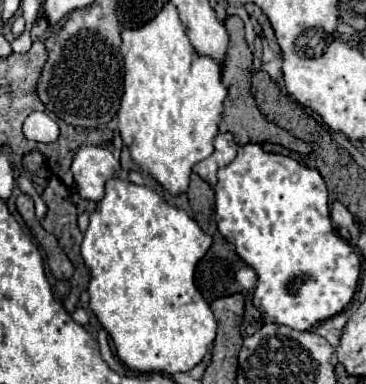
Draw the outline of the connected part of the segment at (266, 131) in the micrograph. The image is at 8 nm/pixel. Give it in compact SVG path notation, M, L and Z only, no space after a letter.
M228 16L224 22L228 36L230 36L230 46L228 46L228 54L226 60L222 64L222 84L228 90L228 96L224 100L224 112L222 112L222 122L220 122L220 130L222 132L230 132L234 136L234 140L242 146L248 142L274 142L274 144L282 144L284 148L290 148L294 152L300 154L308 154L310 146L298 138L294 138L290 132L274 126L272 122L268 122L258 106L256 100L250 92L250 76L252 76L252 52L244 40L244 22L238 16Z

